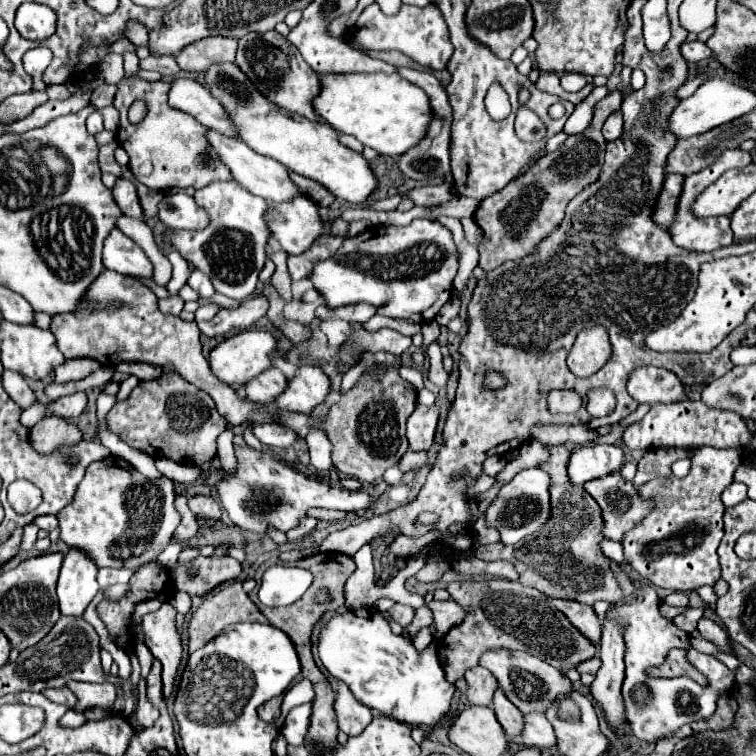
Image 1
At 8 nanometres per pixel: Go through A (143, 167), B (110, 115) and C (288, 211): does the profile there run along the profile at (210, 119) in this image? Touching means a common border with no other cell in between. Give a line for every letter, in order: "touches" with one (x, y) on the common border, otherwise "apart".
A: touches (183, 110)
B: apart
C: apart

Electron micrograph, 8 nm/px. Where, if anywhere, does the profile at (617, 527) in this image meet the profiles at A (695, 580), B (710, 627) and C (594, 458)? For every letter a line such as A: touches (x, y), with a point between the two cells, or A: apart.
A: touches (644, 517)
B: apart
C: touches (601, 477)

